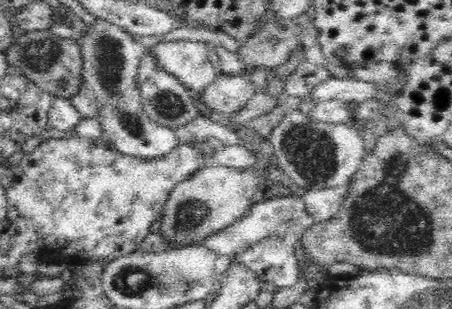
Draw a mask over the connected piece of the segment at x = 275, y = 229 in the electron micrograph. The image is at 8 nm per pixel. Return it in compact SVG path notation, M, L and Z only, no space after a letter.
M300 192L265 200L258 198L251 207L251 213L245 215L238 223L229 225L227 229L219 231L219 233L215 233L215 235L211 235L211 237L207 237L205 241L195 243L195 245L203 244L203 246L209 246L219 252L219 257L226 260L227 258L233 257L233 255L244 251L250 245L269 236L284 237L287 233L302 235L311 227L311 225L313 225L311 218L312 217L307 215Z

